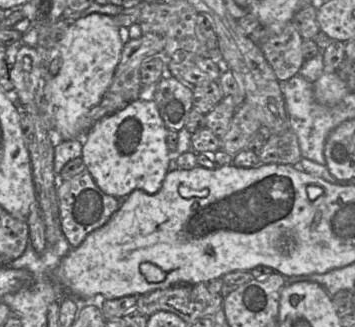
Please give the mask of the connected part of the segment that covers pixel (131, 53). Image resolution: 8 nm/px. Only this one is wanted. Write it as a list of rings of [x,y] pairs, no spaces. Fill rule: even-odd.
[[[155,33],[143,34],[140,38],[129,39],[123,46],[119,64],[115,70],[113,81],[108,91],[122,96],[124,105],[140,98],[142,84],[140,80],[140,69],[142,64],[149,58],[160,53],[164,47],[163,38]]]

